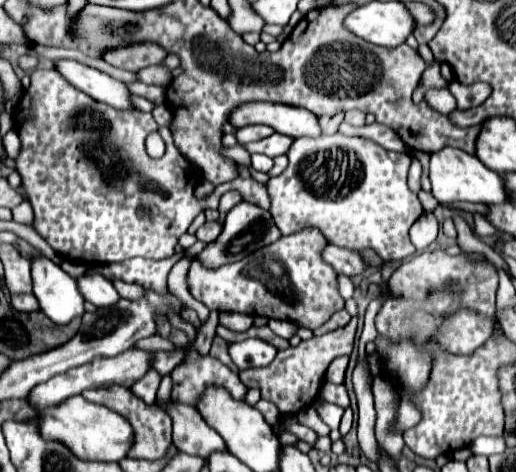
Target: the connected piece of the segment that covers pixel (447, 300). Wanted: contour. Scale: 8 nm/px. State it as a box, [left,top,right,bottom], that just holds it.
[376,249,498,337]

